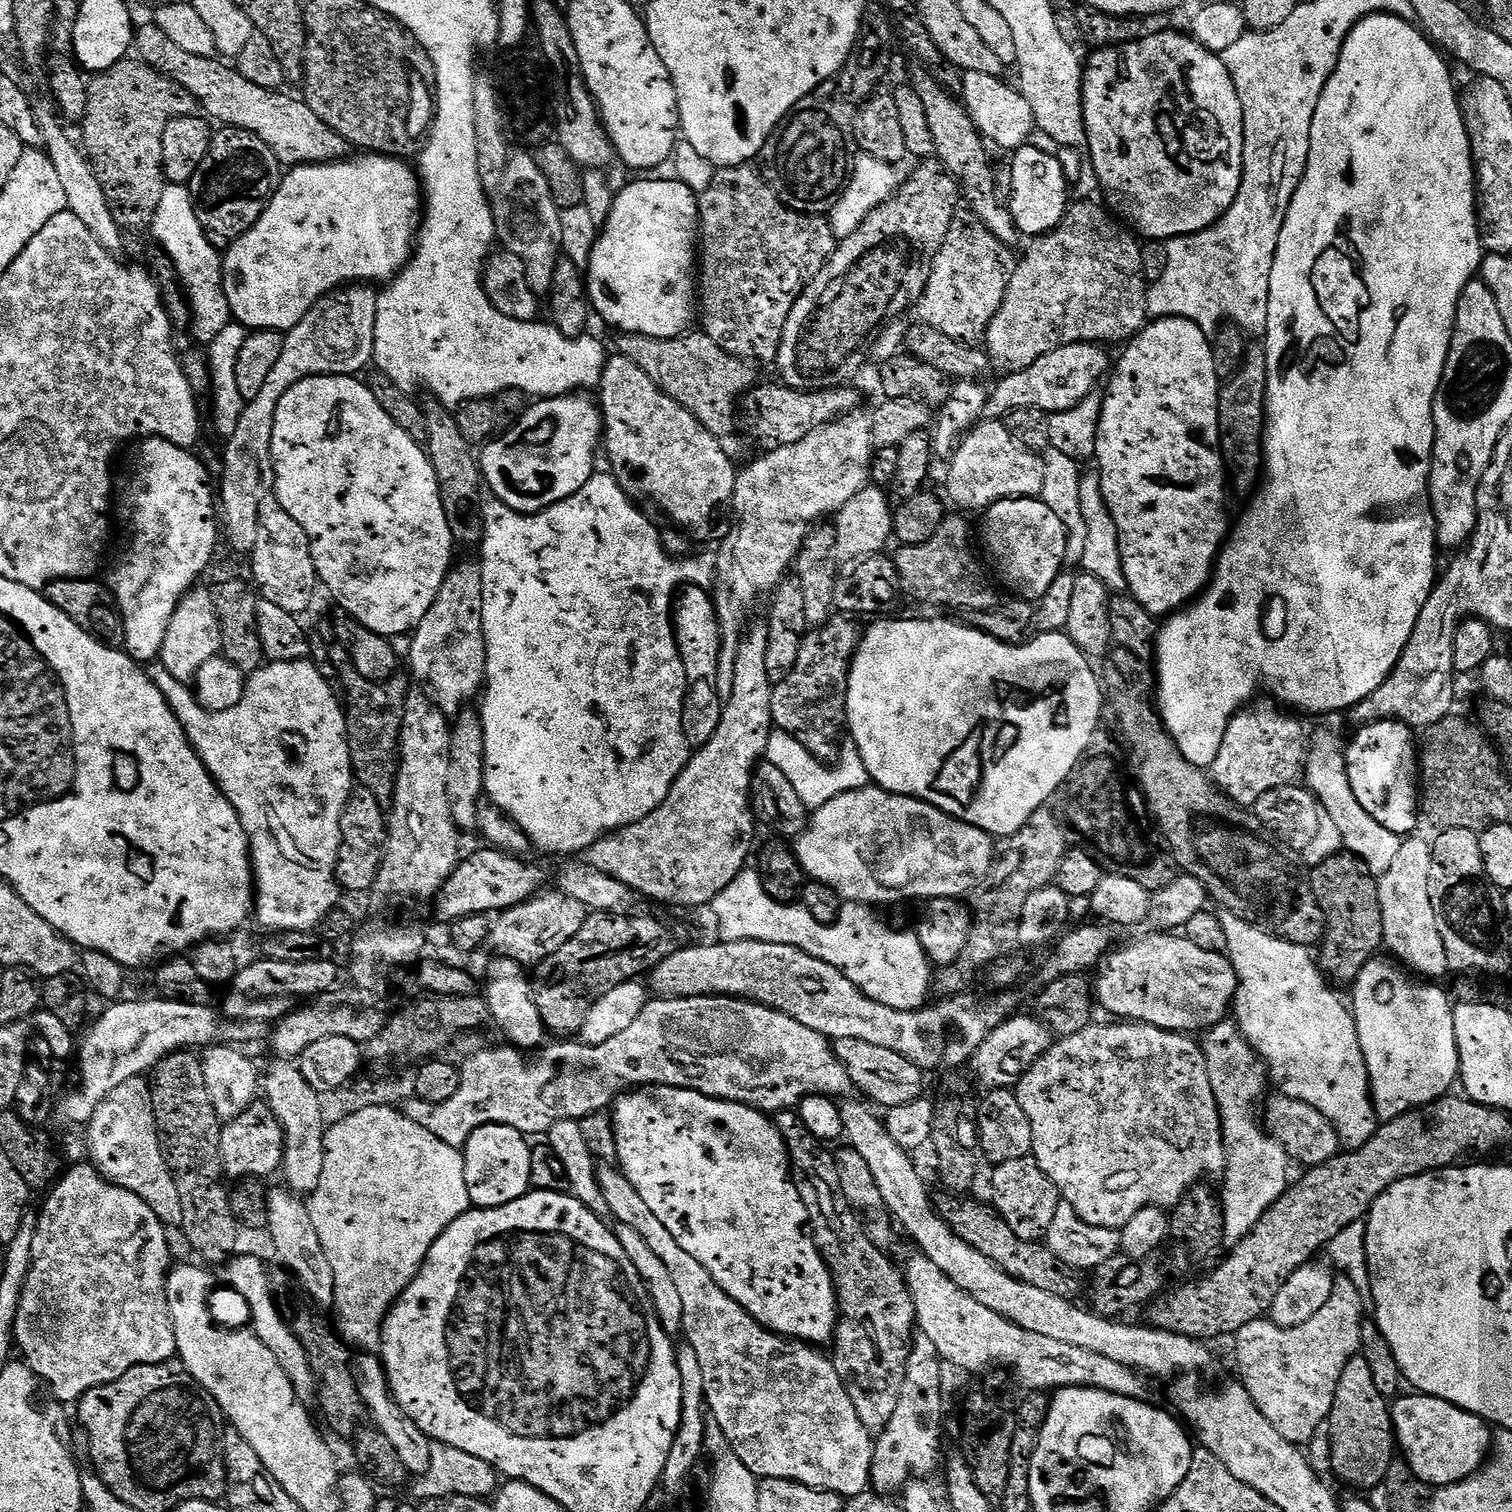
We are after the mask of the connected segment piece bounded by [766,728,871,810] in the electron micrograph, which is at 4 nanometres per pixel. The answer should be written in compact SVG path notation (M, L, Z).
M776 728L773 729L771 742L767 744L766 760L767 763L777 766L778 770L786 775L786 778L793 783L794 790L798 791L803 804L810 810L821 808L826 802L830 802L830 799L836 798L838 794L866 788L871 783L869 771L866 770L862 756L855 744L851 742L841 747L839 759L830 767L823 761L814 758L792 735Z

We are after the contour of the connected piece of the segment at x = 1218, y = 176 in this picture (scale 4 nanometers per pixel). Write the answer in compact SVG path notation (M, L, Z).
M1180 30L1152 32L1141 35L1139 40L1132 40L1128 44L1117 44L1111 48L1093 51L1091 53L1093 56L1089 60L1087 57L1084 70L1084 121L1088 135L1086 156L1098 174L1099 191L1102 196L1104 192L1105 198L1108 199L1107 207L1125 225L1131 226L1141 237L1165 242L1173 240L1175 236L1189 236L1201 232L1214 222L1218 222L1218 218L1222 218L1222 214L1226 214L1226 210L1234 206L1234 198L1238 198L1238 186L1242 186L1244 173L1244 115L1238 90L1234 90L1234 82L1226 70L1223 59L1206 46L1200 45L1191 34L1183 36L1182 32Z

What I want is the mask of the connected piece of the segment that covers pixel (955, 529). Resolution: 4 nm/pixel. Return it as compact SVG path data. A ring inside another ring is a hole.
M945 515L938 534L925 544L913 544L899 549L894 559L901 585L916 600L924 604L941 604L944 608L964 608L965 613L986 612L998 603L996 588L988 581L976 552L972 549L972 532L960 516Z

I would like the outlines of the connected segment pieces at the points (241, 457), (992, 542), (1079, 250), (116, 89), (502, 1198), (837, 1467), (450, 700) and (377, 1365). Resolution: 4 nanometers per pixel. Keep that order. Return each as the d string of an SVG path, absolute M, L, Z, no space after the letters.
M364 282L349 284L336 288L321 296L320 300L292 328L288 329L282 354L273 372L266 377L262 391L253 400L245 403L242 418L238 418L238 426L234 434L227 437L224 448L224 477L218 484L218 504L222 509L222 532L228 535L228 544L236 552L250 554L254 550L254 542L258 542L258 510L262 506L262 498L266 498L276 486L276 475L272 469L272 443L274 442L274 413L278 411L278 402L282 402L282 394L290 390L298 382L311 376L356 376L367 364L373 363L374 324L378 318L378 292L375 287Z
M1021 498L999 500L986 509L984 516L984 548L996 563L996 572L1008 583L1009 593L1039 602L1050 590L1050 582L1058 578L1065 567L1066 530L1043 500Z
M1082 200L1073 203L1067 214L1062 218L1062 222L1053 232L1048 232L1044 236L1037 236L1031 241L1032 244L1025 250L1024 256L1019 257L1014 274L1010 278L1010 286L1006 290L1006 298L1002 302L1002 306L998 310L998 314L994 314L994 318L988 327L988 335L986 337L986 351L990 357L991 363L996 364L1005 373L1017 372L1018 370L1026 370L1026 366L1034 366L1034 362L1038 362L1038 358L1042 358L1046 354L1050 354L1050 350L1058 350L1062 346L1070 346L1071 344L1102 344L1107 345L1108 340L1121 340L1127 342L1149 323L1148 315L1148 290L1149 281L1144 278L1142 270L1142 254L1140 253L1141 241L1107 207L1099 208L1096 202L1092 200Z
M136 58L119 60L114 66L110 66L110 70L91 77L88 85L88 105L82 121L82 148L96 170L98 182L110 201L114 222L118 222L121 230L131 233L130 231L136 232L139 228L151 229L166 183L162 162L162 134L166 134L166 126L170 126L173 118L193 115L197 108L196 99L186 90L182 90L178 82L158 74L158 70L140 63Z
M501 1124L482 1126L478 1130L474 1130L474 1134L470 1134L462 1151L466 1170L466 1190L475 1207L506 1206L510 1202L528 1195L532 1148L524 1133Z
M600 1164L596 1173L611 1219L614 1218L616 1224L638 1230L638 1234L646 1238L650 1250L666 1262L666 1270L670 1270L674 1286L678 1294L682 1294L682 1336L694 1354L698 1354L707 1411L730 1442L734 1454L738 1454L742 1466L758 1478L786 1478L845 1498L855 1498L869 1491L874 1436L866 1426L862 1426L862 1418L858 1418L858 1410L842 1378L838 1378L838 1370L831 1359L825 1353L823 1356L819 1347L768 1331L751 1314L742 1310L742 1306L738 1306L738 1302L734 1302L734 1298L730 1298L714 1278L710 1278L706 1266L674 1242L674 1234L658 1222L650 1206L646 1206L638 1190L634 1190L628 1175L616 1164Z
M479 563L460 564L449 571L442 586L438 590L438 598L434 598L434 606L426 610L426 618L411 633L410 654L406 664L421 680L429 696L444 711L445 716L455 718L469 707L472 699L481 695L485 687L484 671L486 670L486 646L484 645L484 627L482 626L482 574Z
M376 1354L361 1356L364 1357L360 1361L359 1359L355 1361L354 1371L356 1373L356 1385L364 1403L365 1413L370 1417L370 1420L372 1416L371 1423L375 1428L382 1434L386 1434L386 1439L394 1446L398 1458L402 1458L402 1466L406 1466L406 1470L413 1477L419 1478L430 1470L430 1450L433 1441L429 1440L422 1430L418 1430L418 1426L402 1410L402 1406L396 1404L388 1385L388 1375L384 1373L381 1357Z

